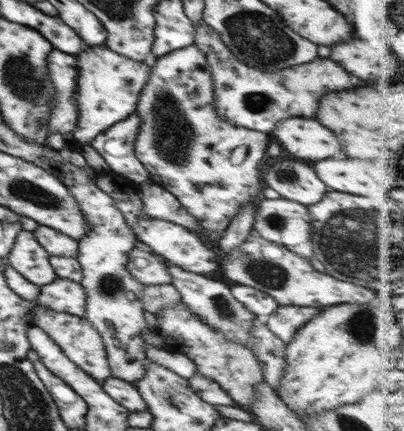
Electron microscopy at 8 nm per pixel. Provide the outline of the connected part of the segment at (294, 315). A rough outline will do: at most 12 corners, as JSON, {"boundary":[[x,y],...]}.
{"boundary":[[279,305],[264,318],[289,344],[298,329],[326,307]]}

